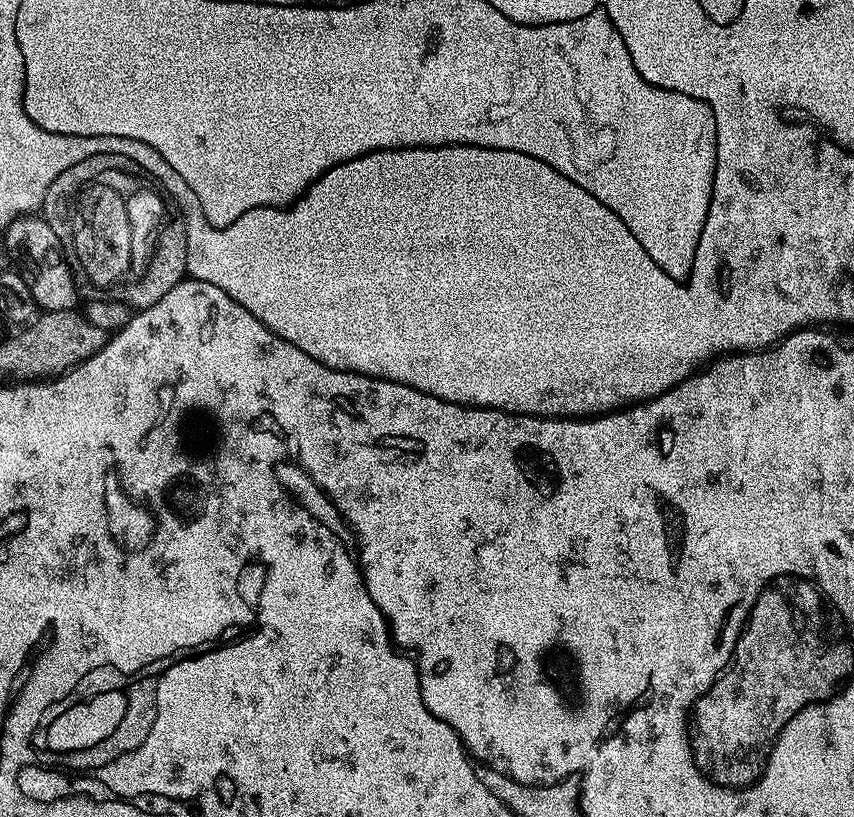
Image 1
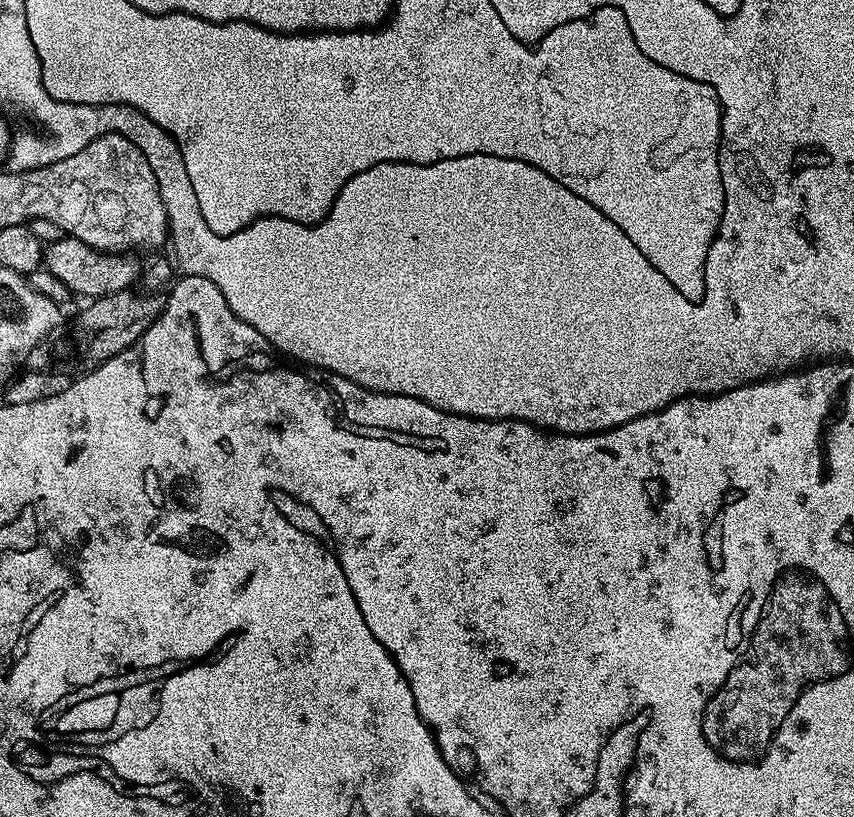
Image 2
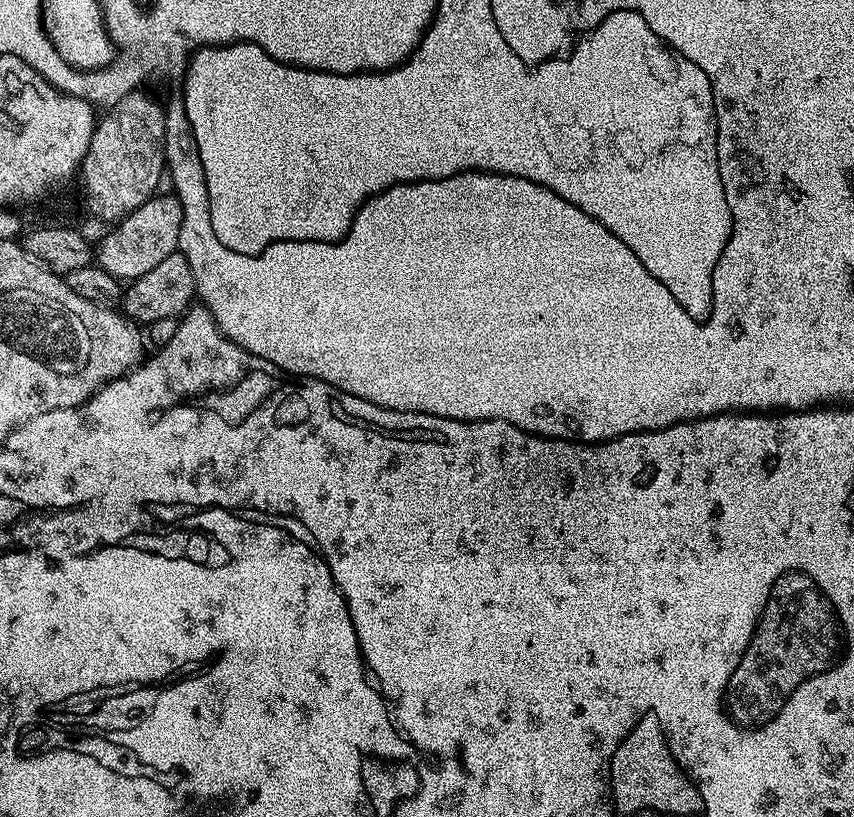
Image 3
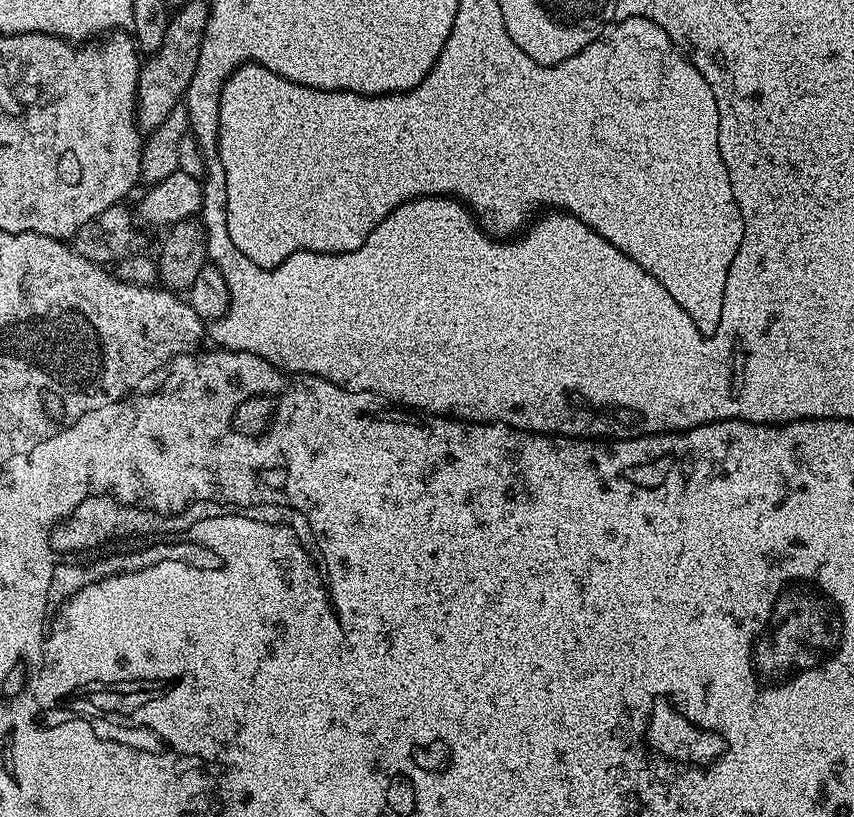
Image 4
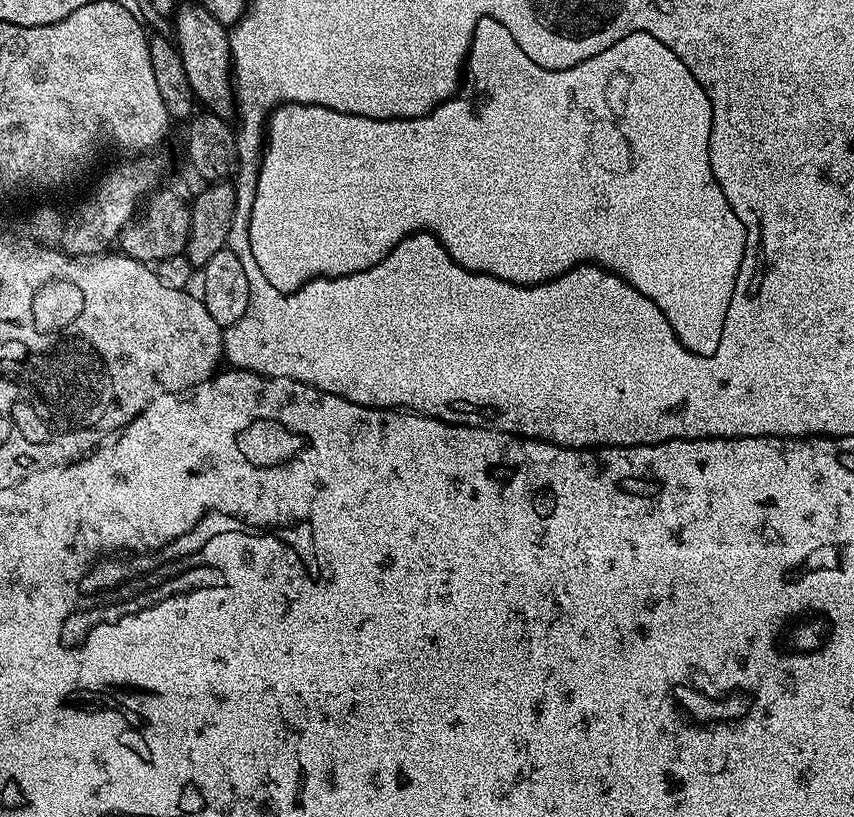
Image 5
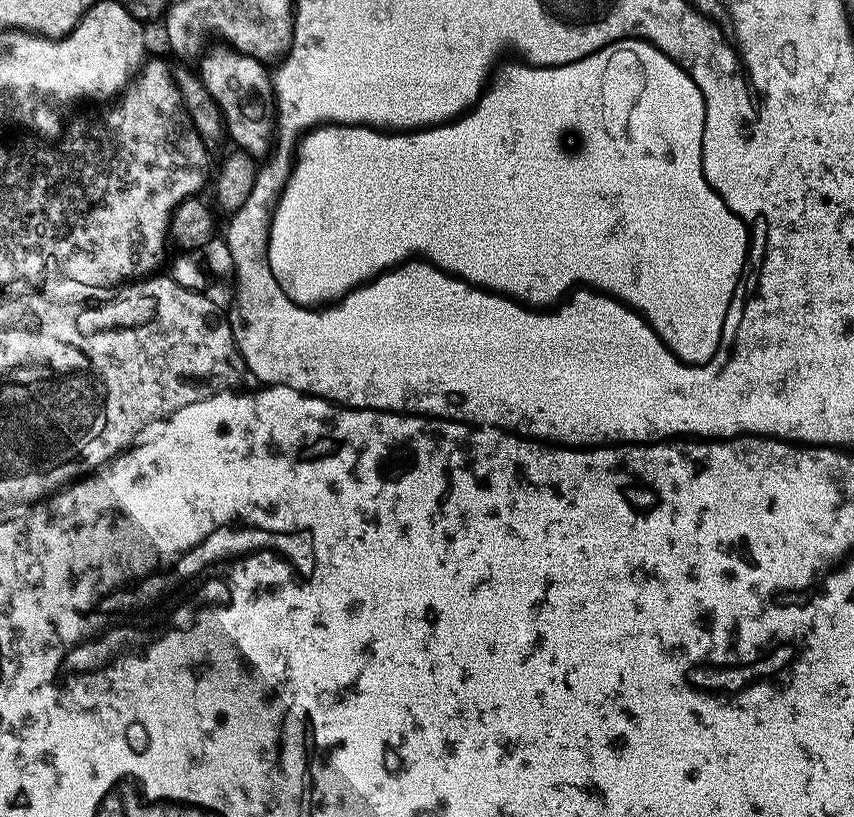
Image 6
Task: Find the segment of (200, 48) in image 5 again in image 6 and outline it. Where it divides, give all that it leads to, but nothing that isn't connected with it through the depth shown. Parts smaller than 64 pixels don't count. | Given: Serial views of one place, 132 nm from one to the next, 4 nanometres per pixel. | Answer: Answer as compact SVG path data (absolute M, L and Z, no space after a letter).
M227 46L216 47L220 48L213 52L205 51L199 61L200 81L206 90L210 90L210 98L214 98L220 113L224 115L227 139L251 156L267 157L274 148L274 121L277 117L273 77L264 69L267 67L253 56L235 52Z

